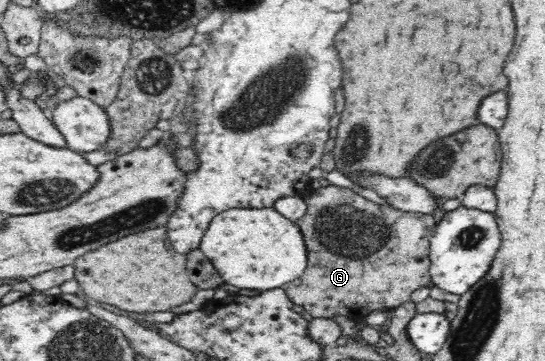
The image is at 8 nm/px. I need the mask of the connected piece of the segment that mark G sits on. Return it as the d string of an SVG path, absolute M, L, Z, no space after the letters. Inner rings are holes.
M328 185L310 190L309 198L305 199L306 213L296 221L302 234L306 251L307 251L307 267L303 270L303 274L297 277L291 284L283 284L282 289L289 295L293 304L302 306L305 312L309 312L312 318L328 318L334 320L336 316L346 316L347 318L356 322L362 321L365 316L375 312L375 310L388 310L403 304L410 300L412 292L427 286L430 283L431 276L429 273L430 260L428 259L428 246L433 236L435 227L435 218L429 214L421 214L416 212L402 211L394 207L387 207L383 205L375 205L372 201L362 197L359 194L351 191L349 188L339 187L335 185Z

